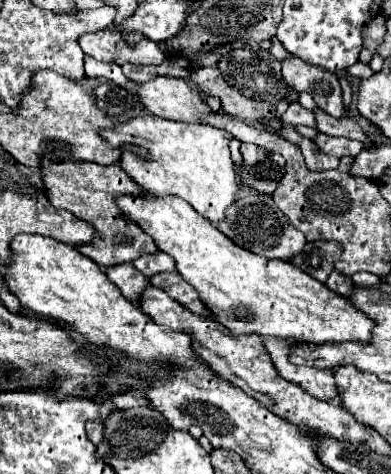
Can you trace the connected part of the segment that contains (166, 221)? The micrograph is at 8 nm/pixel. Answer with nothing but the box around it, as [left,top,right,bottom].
[117,193,375,345]

